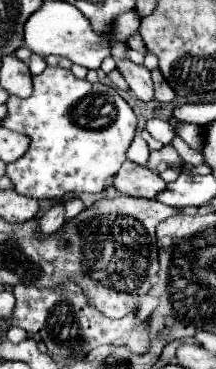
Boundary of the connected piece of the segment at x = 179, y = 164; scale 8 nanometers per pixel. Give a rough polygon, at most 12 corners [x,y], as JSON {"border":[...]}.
{"border":[[173,146],[151,152],[149,168],[155,170],[165,162],[175,170],[183,168],[183,160]]}

